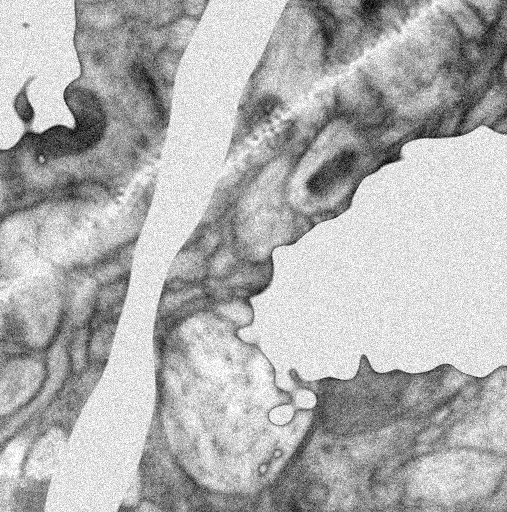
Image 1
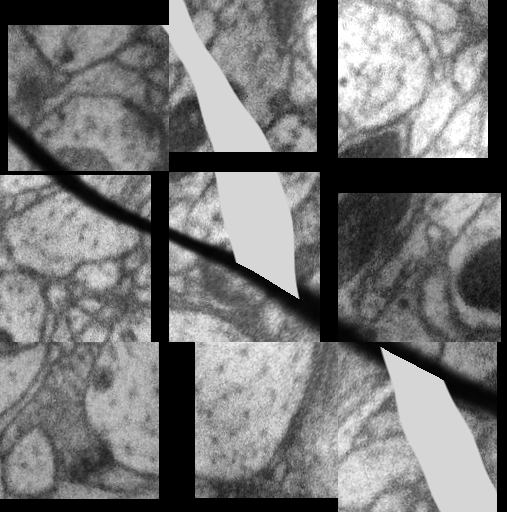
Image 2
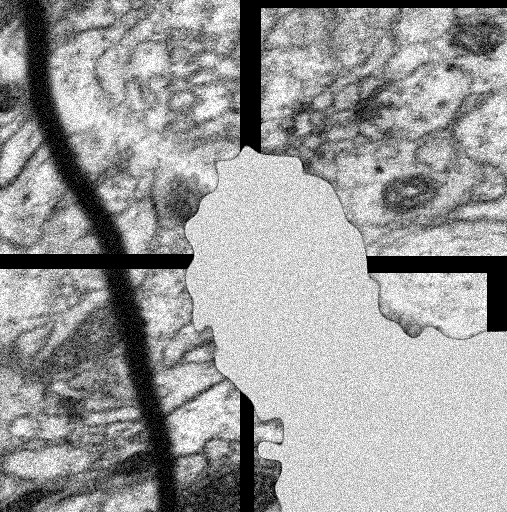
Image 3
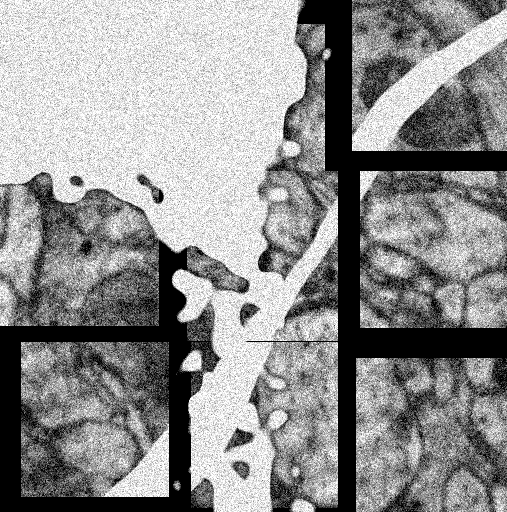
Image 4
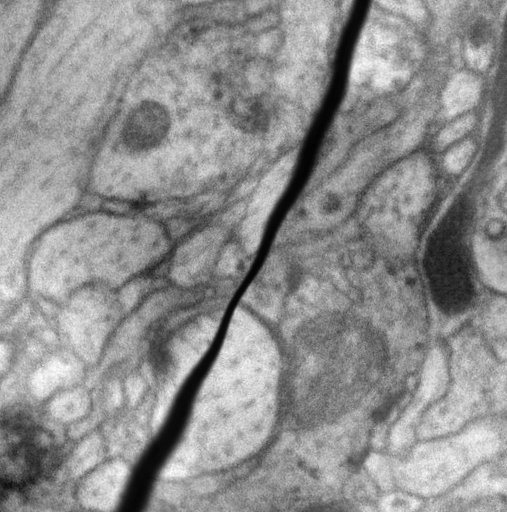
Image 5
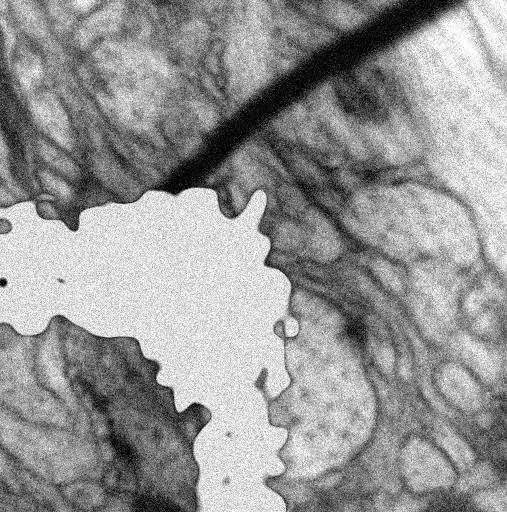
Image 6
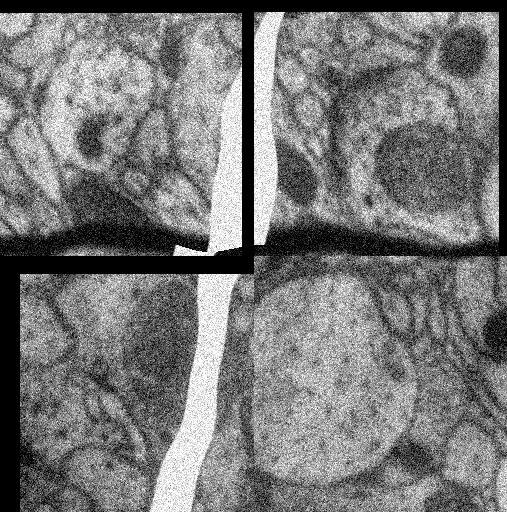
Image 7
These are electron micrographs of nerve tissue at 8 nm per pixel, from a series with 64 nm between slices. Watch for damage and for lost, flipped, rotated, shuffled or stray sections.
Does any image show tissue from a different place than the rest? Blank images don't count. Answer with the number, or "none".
3

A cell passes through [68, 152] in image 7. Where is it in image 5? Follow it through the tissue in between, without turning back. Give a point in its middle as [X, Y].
[367, 49]

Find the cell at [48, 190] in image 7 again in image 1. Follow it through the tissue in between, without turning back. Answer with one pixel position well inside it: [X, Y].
[499, 100]

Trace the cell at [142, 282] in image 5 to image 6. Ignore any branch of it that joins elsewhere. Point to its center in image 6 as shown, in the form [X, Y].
[390, 275]

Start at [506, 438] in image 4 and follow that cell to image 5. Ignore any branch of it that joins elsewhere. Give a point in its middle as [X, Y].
[66, 407]

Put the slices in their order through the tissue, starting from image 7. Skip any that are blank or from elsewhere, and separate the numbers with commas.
7, 2, 4, 1, 6, 5

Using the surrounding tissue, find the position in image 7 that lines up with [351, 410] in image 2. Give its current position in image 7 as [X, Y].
[137, 425]

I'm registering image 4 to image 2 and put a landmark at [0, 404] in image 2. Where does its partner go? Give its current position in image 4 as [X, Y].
[506, 444]

